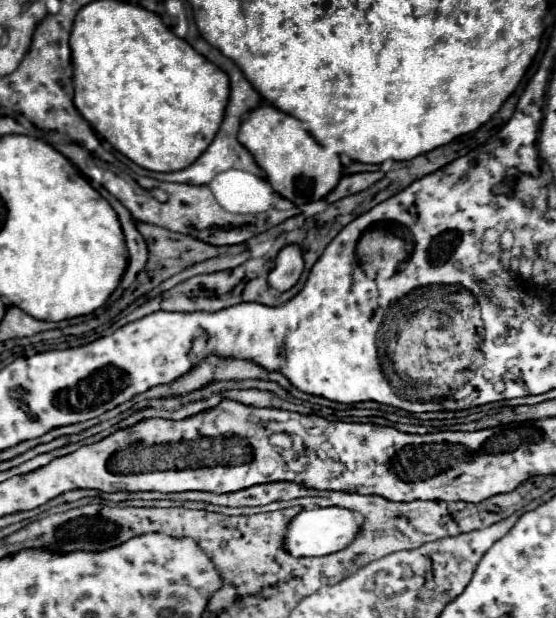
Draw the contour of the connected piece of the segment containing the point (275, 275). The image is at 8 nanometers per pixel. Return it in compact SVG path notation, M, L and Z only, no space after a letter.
M286 244L278 252L274 268L268 274L268 286L278 292L286 292L298 282L302 270L304 270L302 248L298 244Z

